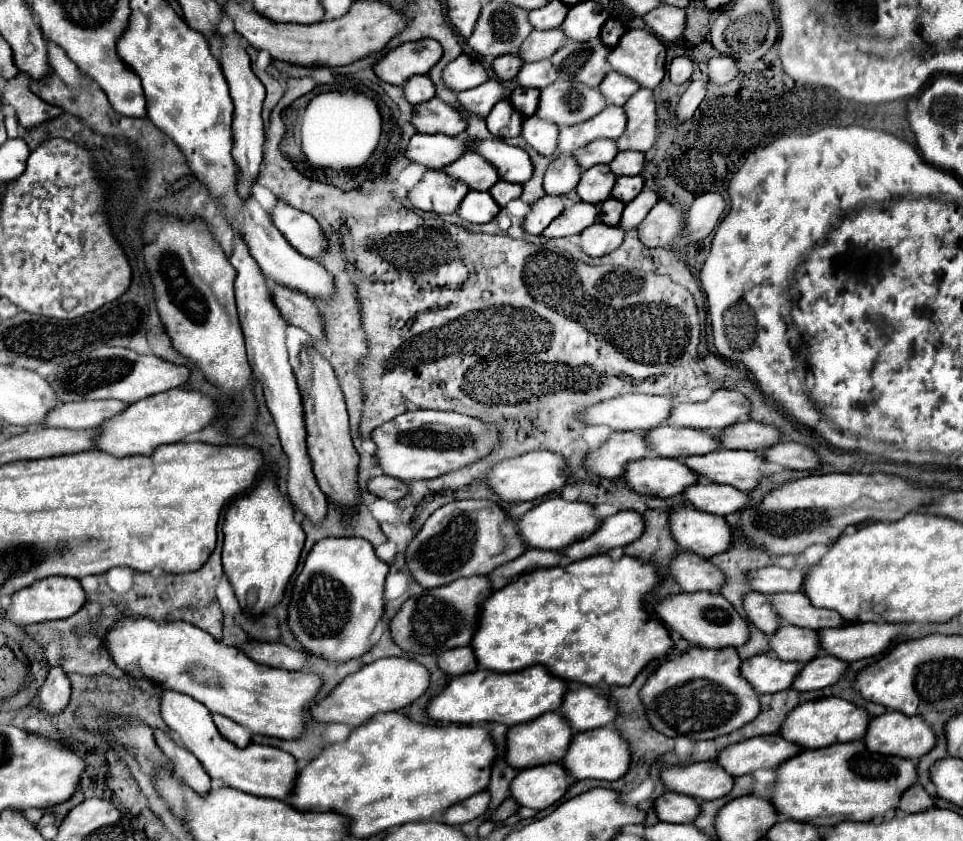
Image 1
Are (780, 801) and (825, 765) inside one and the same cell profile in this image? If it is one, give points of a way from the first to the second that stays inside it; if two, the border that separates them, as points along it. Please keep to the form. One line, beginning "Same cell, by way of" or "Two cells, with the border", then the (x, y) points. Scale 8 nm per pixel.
Same cell, by way of (782, 791), (804, 782), (821, 764)

